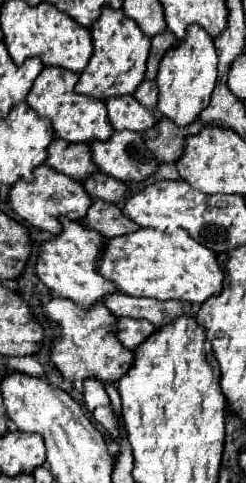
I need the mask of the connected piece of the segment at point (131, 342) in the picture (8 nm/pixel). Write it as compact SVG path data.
M116 318L116 330L118 330L116 336L122 342L122 346L132 350L138 346L138 342L144 342L156 330L156 326L152 322L146 322L146 320Z

